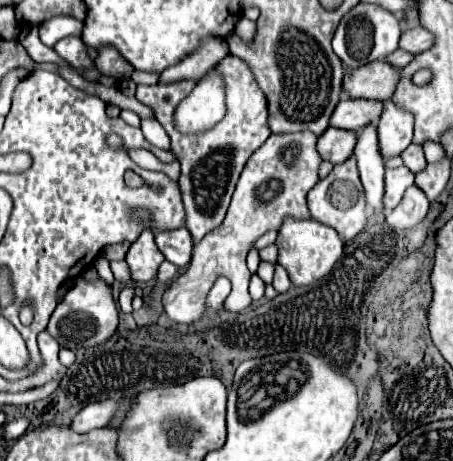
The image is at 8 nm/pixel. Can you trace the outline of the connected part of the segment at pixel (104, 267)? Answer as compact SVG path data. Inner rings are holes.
M103 254L95 260L95 270L97 270L97 274L99 274L103 280L107 280L107 284L113 284L113 272L111 272L109 262L107 262L107 258L105 258Z

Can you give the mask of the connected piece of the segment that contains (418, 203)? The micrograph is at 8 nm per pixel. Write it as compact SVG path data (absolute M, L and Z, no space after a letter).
M409 188L401 200L401 204L385 218L387 226L395 234L403 234L411 228L415 228L429 212L429 200L419 192L419 188Z

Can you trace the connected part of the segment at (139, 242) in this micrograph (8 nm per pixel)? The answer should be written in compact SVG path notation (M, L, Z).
M145 230L129 248L127 264L131 270L131 282L147 282L157 276L157 268L163 262L163 254L155 246L155 236L151 230Z

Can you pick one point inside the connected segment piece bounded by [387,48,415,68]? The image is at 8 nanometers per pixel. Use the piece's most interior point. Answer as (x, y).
(400, 58)

